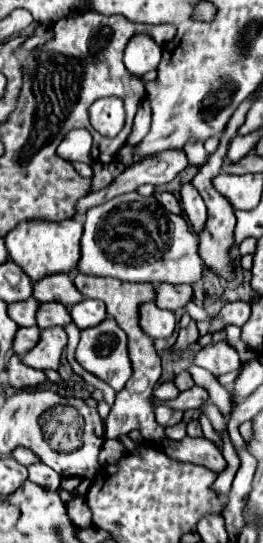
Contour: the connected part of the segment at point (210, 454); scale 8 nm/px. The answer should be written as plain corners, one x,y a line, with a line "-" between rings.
187,436
179,442
163,440
163,452
177,462
189,462
189,464
211,468
215,474
219,474
227,468
223,454
207,438
189,438

